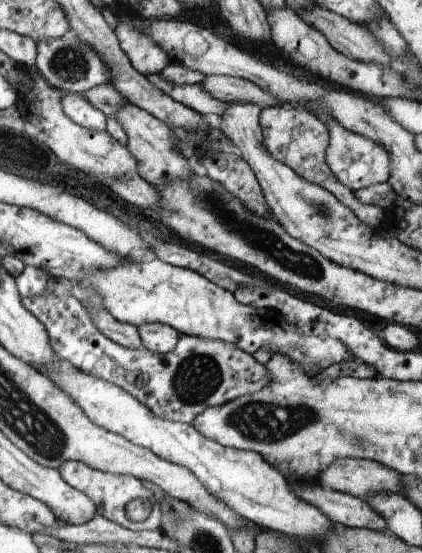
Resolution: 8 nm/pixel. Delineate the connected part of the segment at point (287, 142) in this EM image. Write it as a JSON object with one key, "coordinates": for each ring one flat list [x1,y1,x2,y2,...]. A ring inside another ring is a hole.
{"coordinates":[[276,105,260,111,259,124,262,131,262,144,264,144,264,148,274,160,289,166,304,180,327,189,328,192,343,201,345,205,348,205,348,208,351,208,352,212,355,212,356,216,371,229,374,229,384,221,383,208,362,204,356,198,355,191,342,184,339,178,335,176,335,173,332,172,330,166,328,166,327,148,328,143,331,142,331,134,323,117,319,117,313,111,306,109]]}

